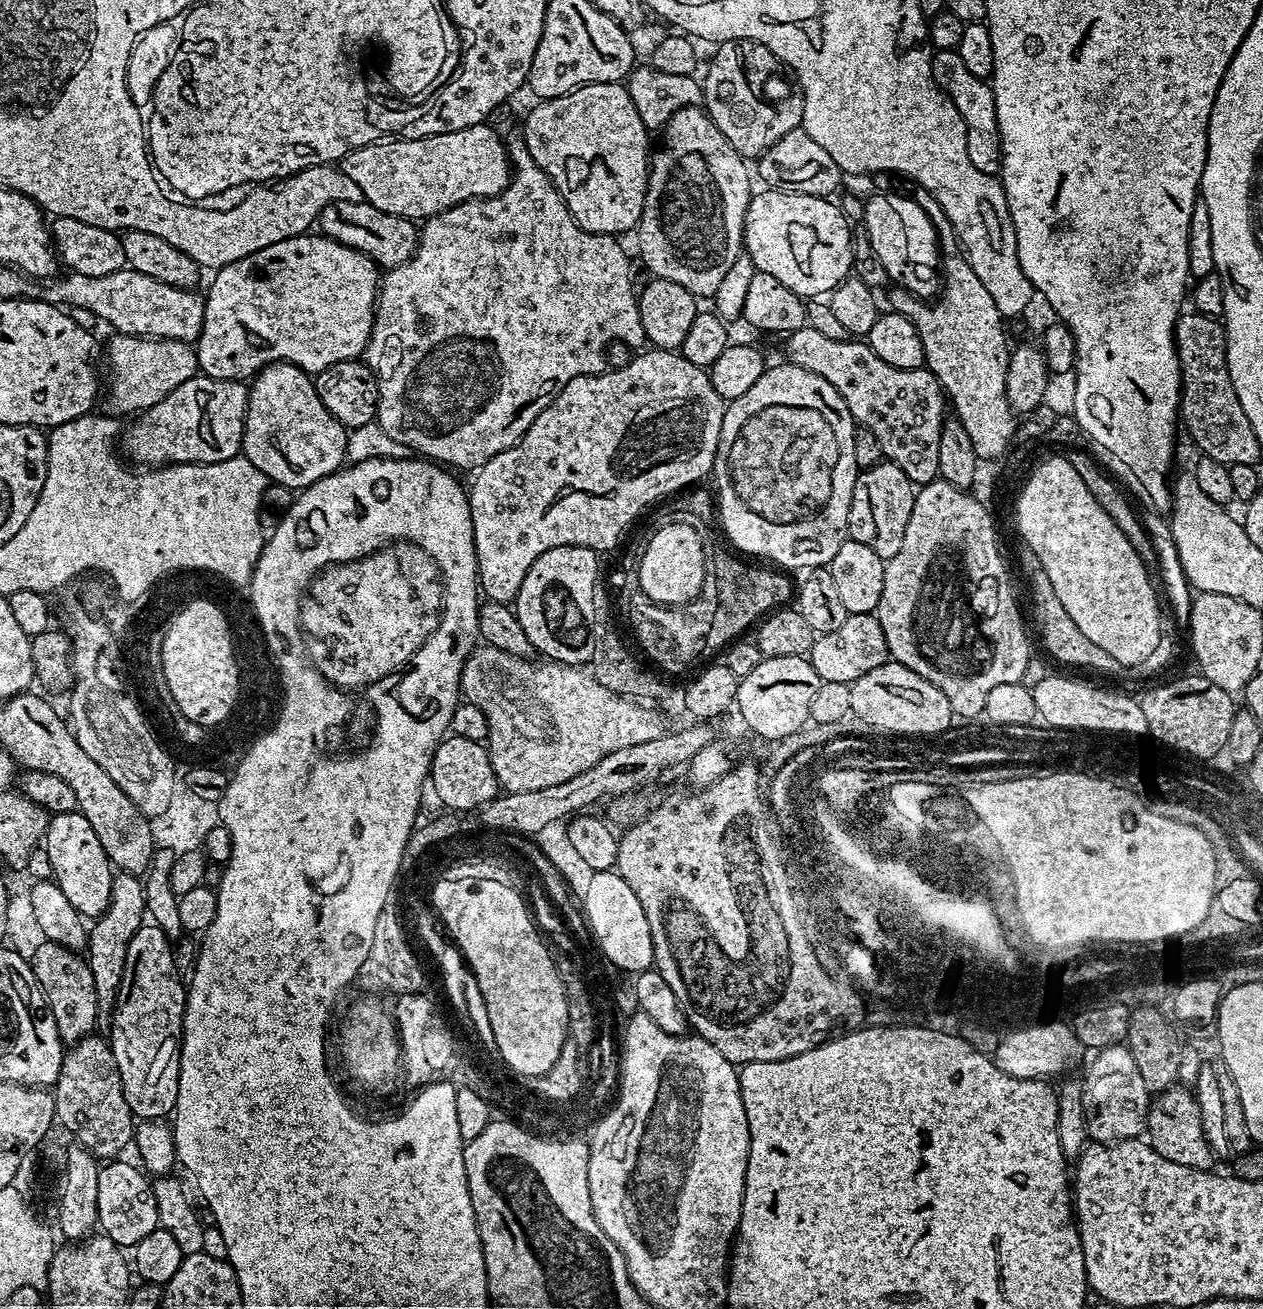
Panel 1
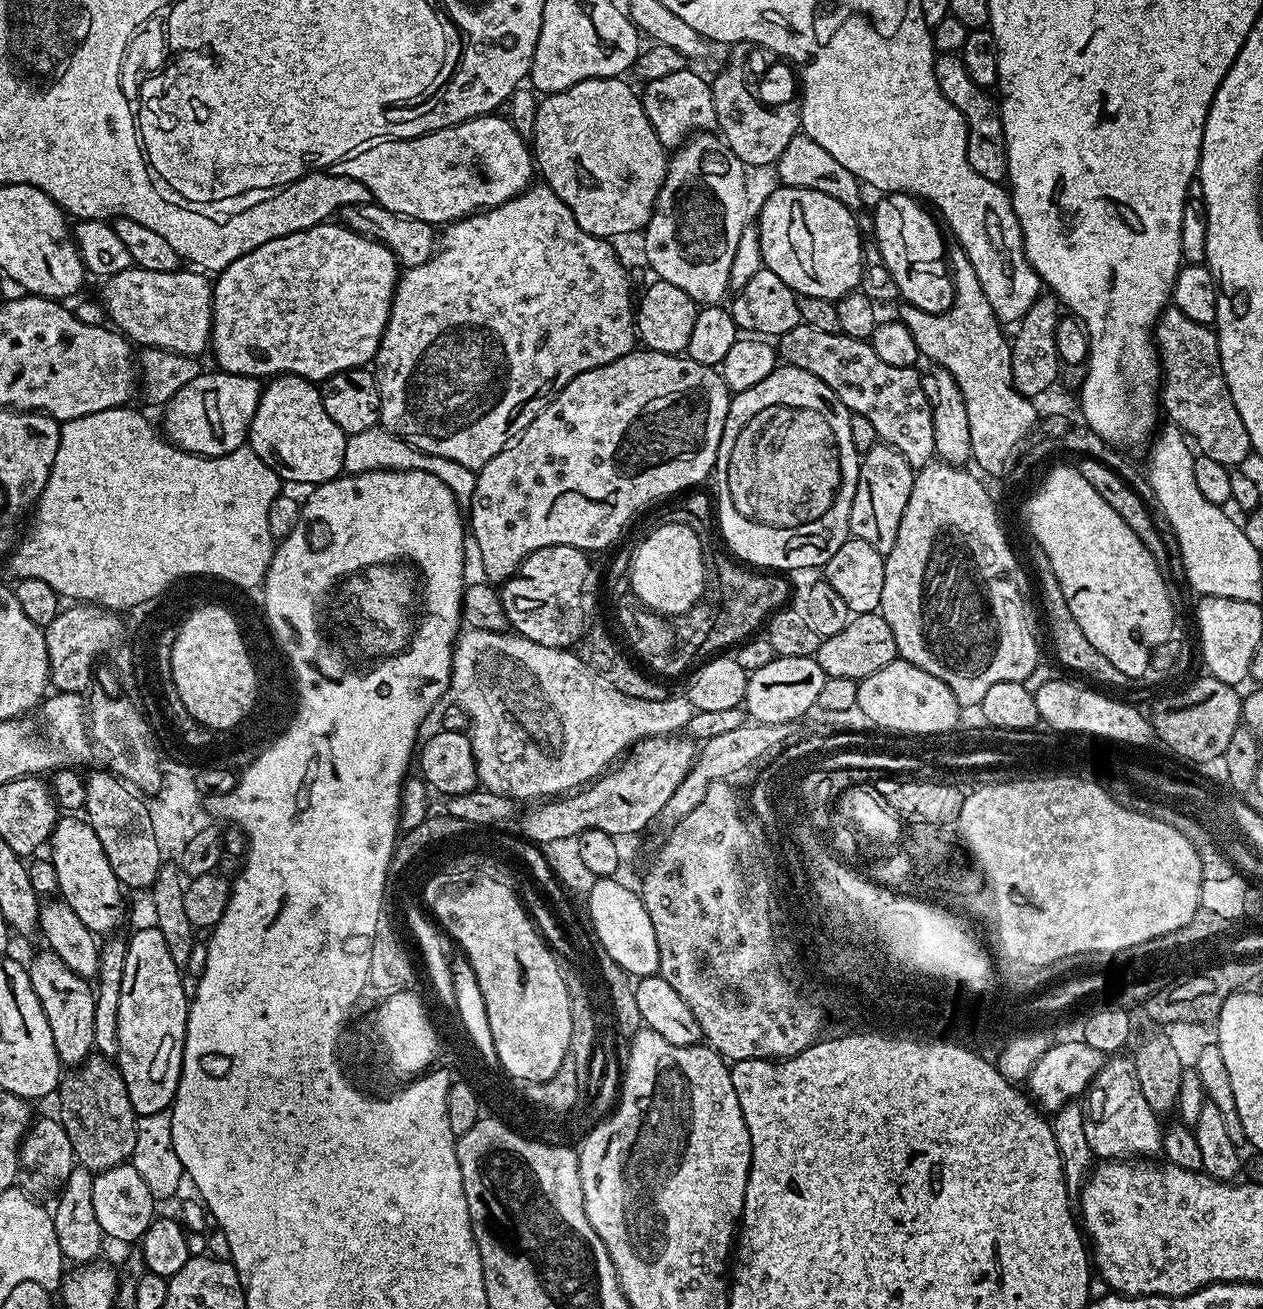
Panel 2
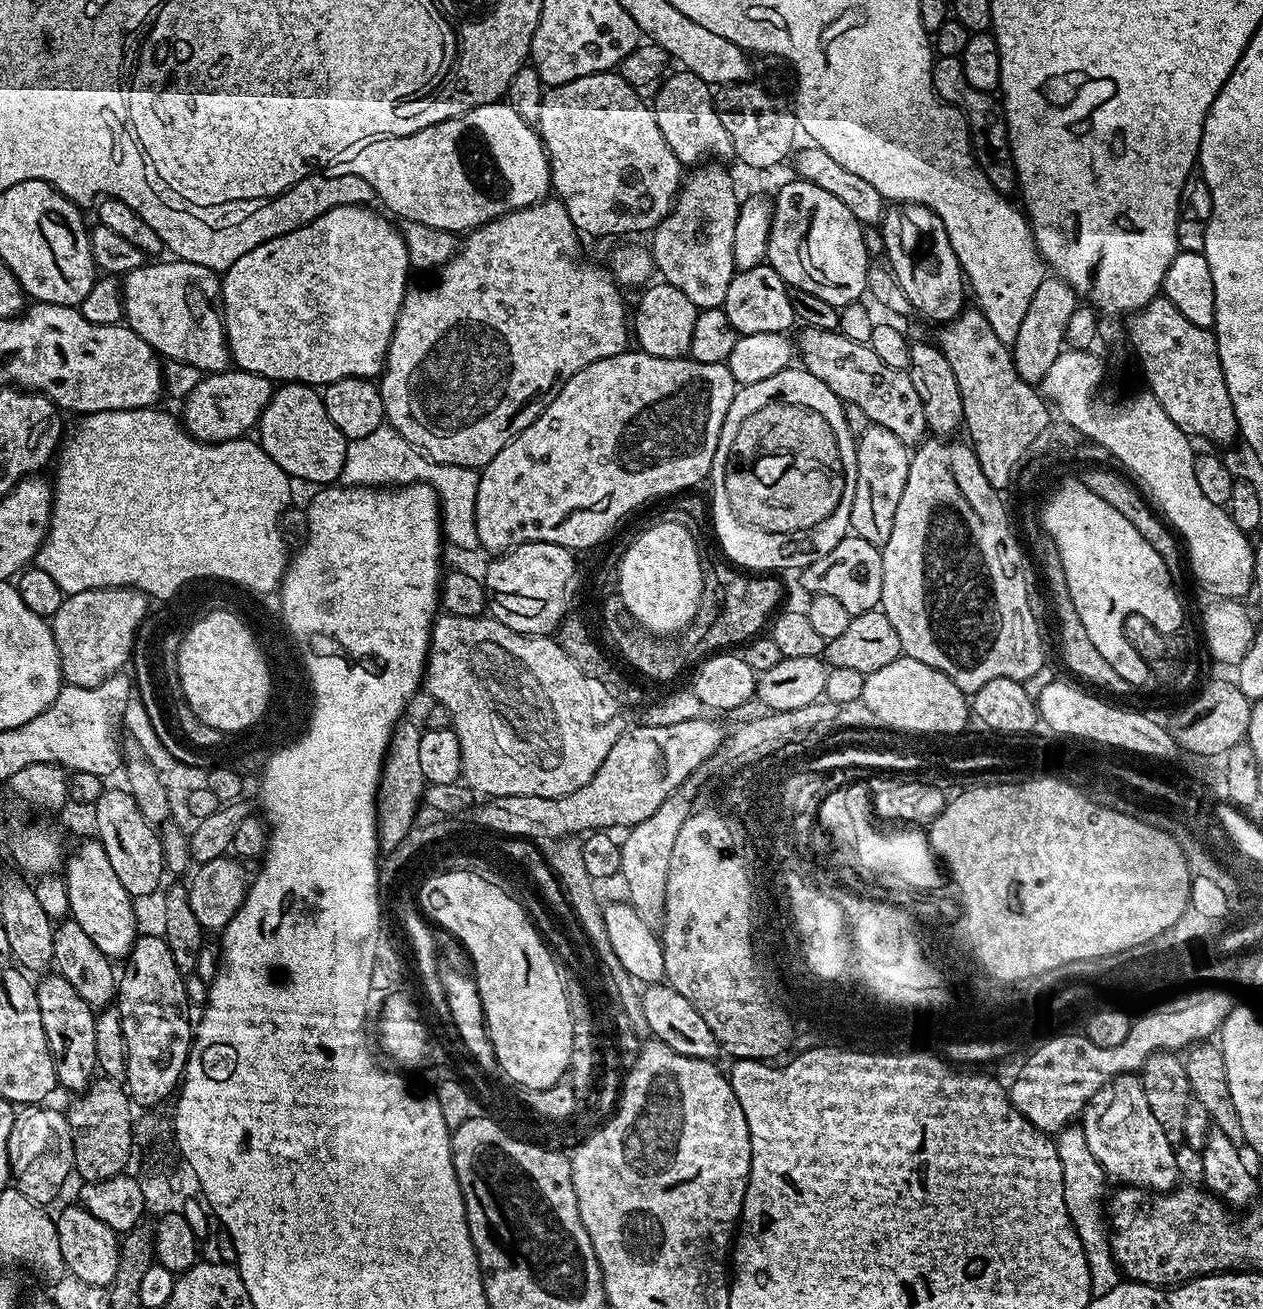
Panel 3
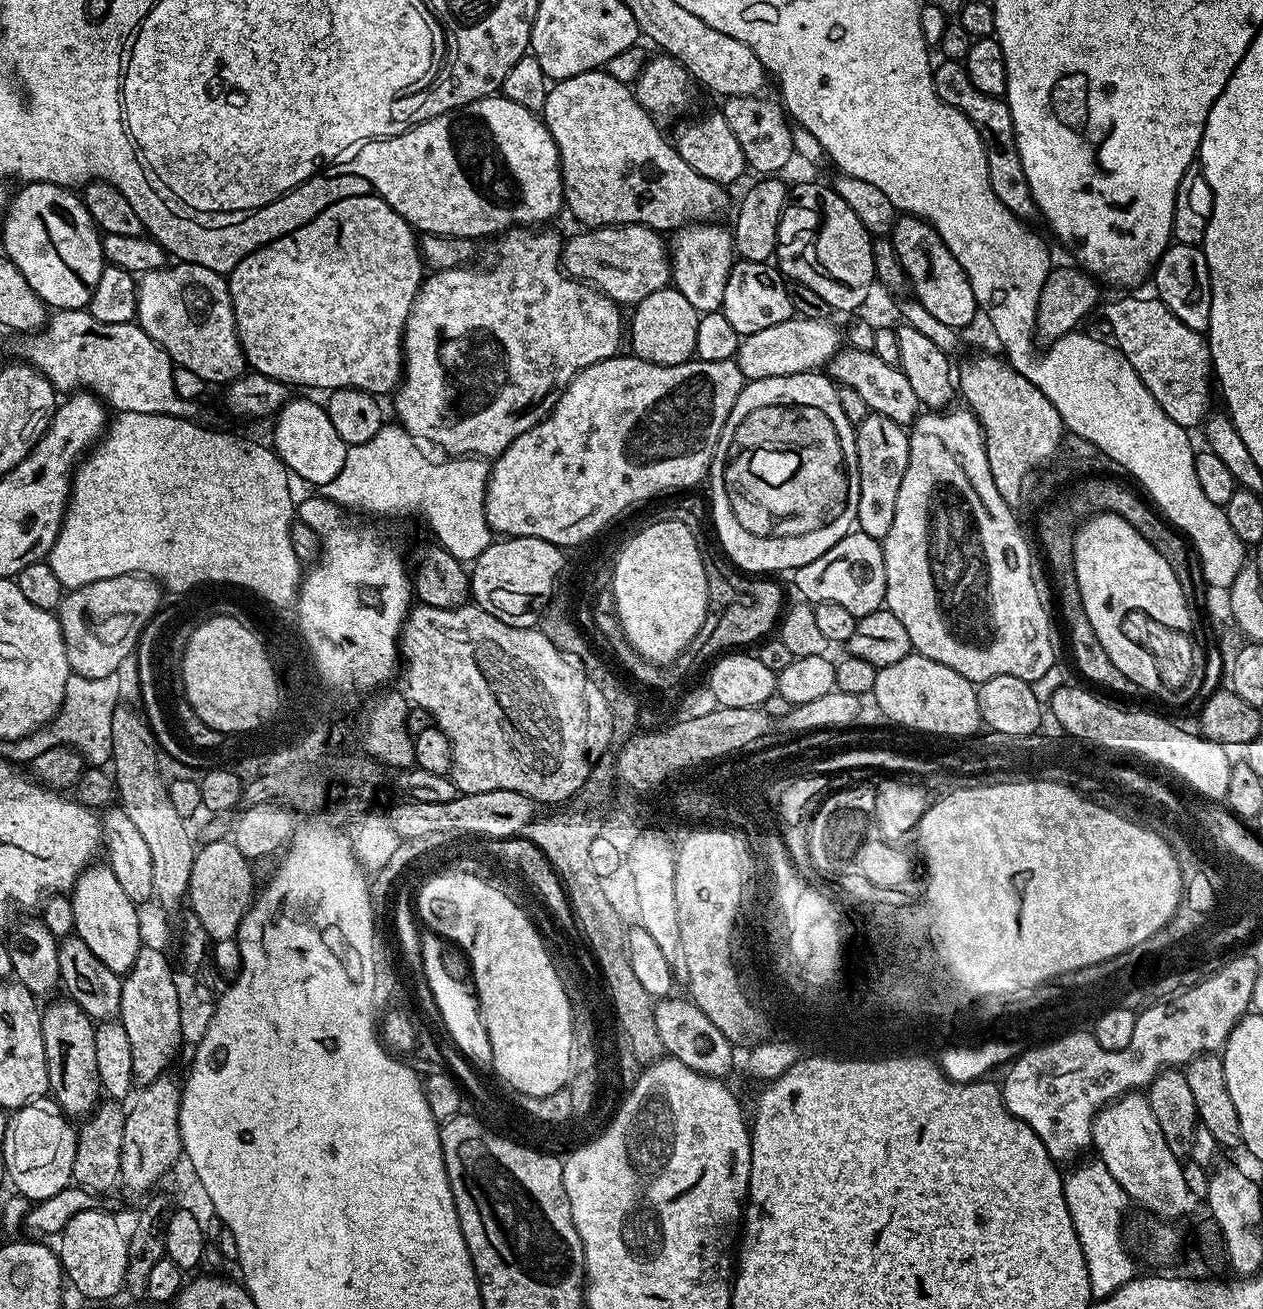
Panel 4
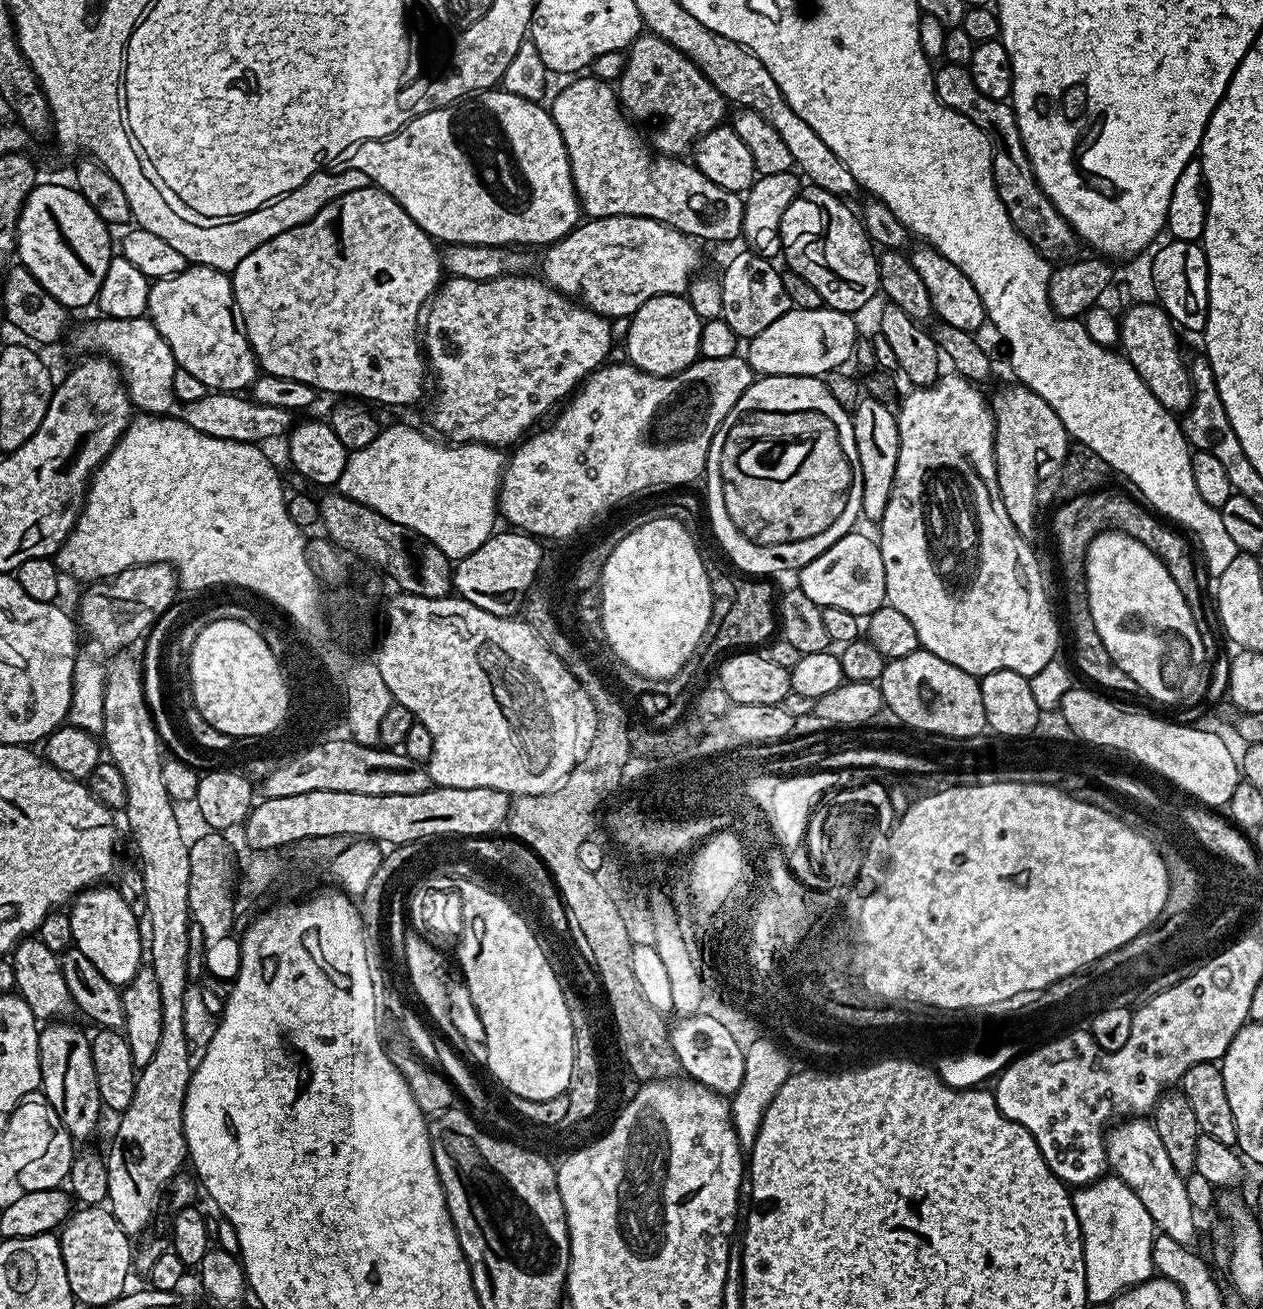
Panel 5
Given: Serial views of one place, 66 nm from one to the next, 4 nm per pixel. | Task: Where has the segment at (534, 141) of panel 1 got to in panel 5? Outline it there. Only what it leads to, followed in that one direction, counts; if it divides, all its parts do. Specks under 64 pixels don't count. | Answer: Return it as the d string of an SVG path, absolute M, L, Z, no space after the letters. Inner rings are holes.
M591 74L574 78L570 86L550 103L550 111L558 126L558 134L562 134L562 142L566 146L576 197L580 200L585 217L594 220L611 216L654 218L700 242L732 240L741 235L744 213L741 193L722 190L722 186L710 182L710 178L699 172L695 163L683 164L683 159L657 154L647 143L640 144L637 125L620 107L617 89L611 83L597 80Z

